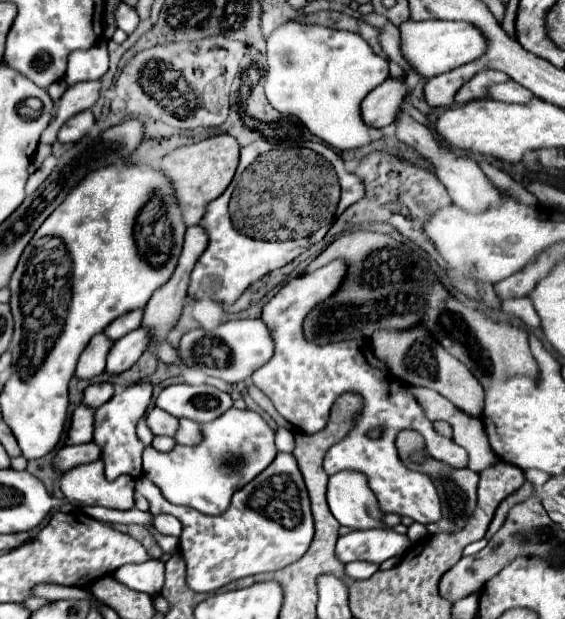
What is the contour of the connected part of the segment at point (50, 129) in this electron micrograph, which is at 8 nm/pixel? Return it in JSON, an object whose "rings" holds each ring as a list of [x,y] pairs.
{"rings":[[[90,80],[90,82],[78,82],[74,86],[68,86],[68,90],[62,94],[62,98],[58,100],[58,108],[56,108],[56,116],[52,118],[52,122],[46,126],[44,134],[40,136],[40,142],[44,144],[54,144],[56,142],[56,134],[60,130],[60,126],[72,118],[74,114],[88,110],[90,106],[96,104],[100,96],[100,80]]]}

